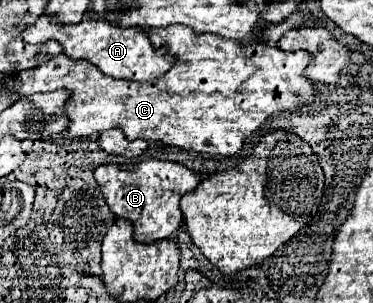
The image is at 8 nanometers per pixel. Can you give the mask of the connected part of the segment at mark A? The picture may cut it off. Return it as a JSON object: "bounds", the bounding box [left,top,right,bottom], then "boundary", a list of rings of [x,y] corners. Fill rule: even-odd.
{"bounds":[21,16,175,80],"boundary":[[[41,16],[35,24],[27,26],[21,32],[21,38],[29,44],[43,44],[55,40],[63,46],[63,54],[75,60],[87,60],[95,64],[103,74],[123,80],[153,80],[171,70],[175,58],[167,54],[165,48],[155,50],[149,42],[149,36],[141,28],[119,28],[101,18],[83,18],[79,24],[57,24],[49,16]]]}

